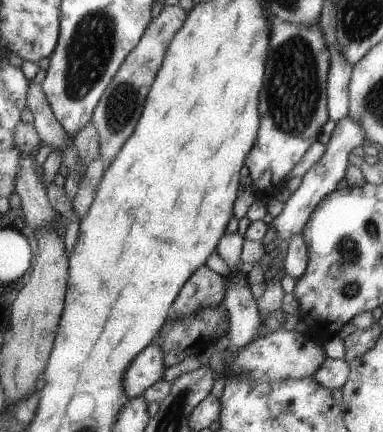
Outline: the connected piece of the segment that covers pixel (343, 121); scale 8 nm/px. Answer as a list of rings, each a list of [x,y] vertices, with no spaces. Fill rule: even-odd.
[[[345,114],[343,118],[340,118],[335,122],[329,142],[325,145],[323,156],[321,156],[321,158],[319,158],[319,160],[317,160],[317,162],[303,174],[298,188],[291,193],[287,201],[284,203],[281,212],[273,217],[270,224],[268,224],[268,228],[272,227],[275,233],[271,245],[277,247],[277,244],[281,241],[287,243],[293,234],[299,234],[302,231],[302,228],[305,226],[311,212],[313,212],[315,205],[328,192],[335,189],[337,182],[345,176],[349,152],[353,150],[353,147],[361,145],[363,142],[365,142],[365,132],[363,132],[363,128],[359,126],[359,122],[355,122],[355,120],[349,118],[349,114]]]

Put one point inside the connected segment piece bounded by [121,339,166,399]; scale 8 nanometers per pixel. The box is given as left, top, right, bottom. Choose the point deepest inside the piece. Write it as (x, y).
(147, 367)

